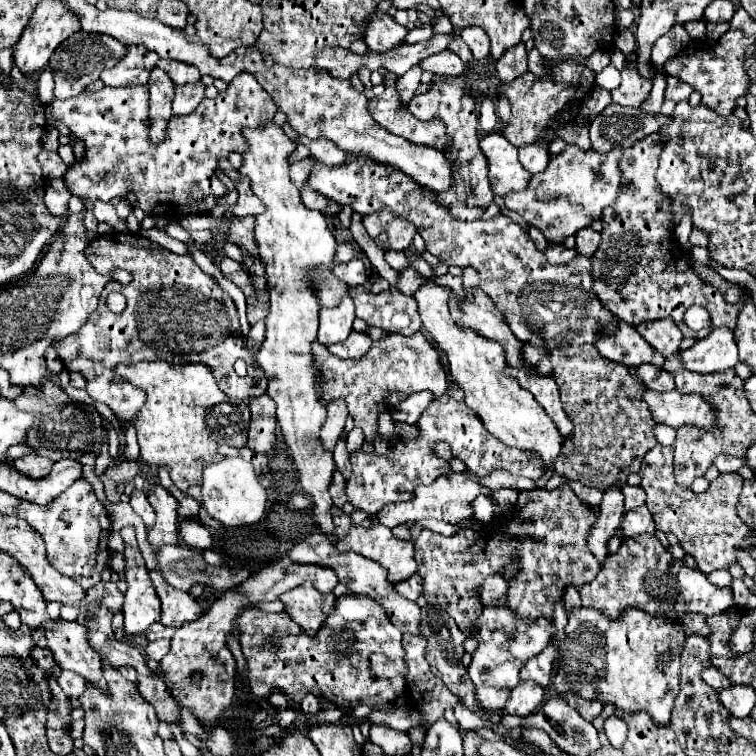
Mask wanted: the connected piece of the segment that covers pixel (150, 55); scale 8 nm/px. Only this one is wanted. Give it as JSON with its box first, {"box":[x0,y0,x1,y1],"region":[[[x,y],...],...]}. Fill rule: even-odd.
{"box":[101,46,159,86],"region":[[[131,46],[127,56],[111,70],[103,72],[101,80],[105,86],[141,86],[147,84],[151,68],[155,68],[159,56],[147,48]]]}

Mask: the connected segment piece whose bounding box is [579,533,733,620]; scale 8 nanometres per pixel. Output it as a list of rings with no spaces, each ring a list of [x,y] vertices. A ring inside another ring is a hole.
[[[647,533],[624,540],[619,552],[607,556],[607,564],[603,566],[603,570],[593,582],[585,584],[579,594],[583,606],[595,608],[611,620],[619,620],[623,610],[627,608],[639,608],[649,614],[697,612],[715,616],[731,608],[733,602],[731,588],[713,586],[703,572],[683,566],[681,560],[675,560],[661,546],[657,536]]]

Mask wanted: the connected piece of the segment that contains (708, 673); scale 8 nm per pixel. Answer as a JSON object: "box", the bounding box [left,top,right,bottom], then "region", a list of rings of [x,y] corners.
{"box":[701,666,731,690],"region":[[[707,666],[701,676],[703,676],[703,680],[705,680],[711,688],[715,688],[715,690],[719,690],[719,688],[723,688],[723,686],[727,688],[727,686],[731,684],[731,682],[729,682],[717,668],[713,668],[713,666]]]}

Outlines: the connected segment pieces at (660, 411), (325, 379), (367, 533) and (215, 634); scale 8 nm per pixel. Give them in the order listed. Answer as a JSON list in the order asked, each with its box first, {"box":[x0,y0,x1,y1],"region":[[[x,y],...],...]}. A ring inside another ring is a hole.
[{"box":[643,390,719,432],"region":[[[647,390],[643,394],[643,400],[647,400],[657,424],[667,424],[675,430],[685,424],[695,426],[703,432],[719,430],[717,408],[697,392],[681,394],[677,390],[673,392]]]},{"box":[311,332,449,440],"region":[[[415,332],[413,336],[388,334],[384,340],[374,341],[371,349],[359,360],[339,360],[333,356],[327,346],[317,340],[311,344],[313,360],[317,370],[317,392],[323,400],[323,406],[329,406],[333,400],[343,398],[353,418],[355,426],[363,430],[365,440],[373,440],[379,436],[379,414],[381,404],[395,406],[409,398],[415,392],[429,390],[435,398],[443,396],[449,388],[447,376],[439,364],[437,350],[427,342],[423,332]]]},{"box":[335,524,417,582],"region":[[[371,524],[369,528],[353,526],[335,546],[339,550],[359,552],[365,558],[379,562],[383,568],[387,568],[387,578],[399,582],[417,572],[411,542],[413,540],[395,538],[383,524]]]},{"box":[159,558,339,724],"region":[[[281,558],[275,562],[265,564],[255,574],[251,574],[249,580],[245,580],[239,586],[229,588],[221,598],[217,598],[201,616],[199,620],[183,624],[179,630],[175,630],[171,638],[171,650],[169,654],[159,662],[161,670],[165,674],[165,684],[169,688],[169,694],[181,704],[187,706],[201,722],[215,724],[223,710],[231,704],[235,696],[235,658],[231,650],[227,648],[227,640],[233,630],[233,620],[245,606],[255,606],[263,600],[277,600],[279,594],[303,584],[311,582],[321,594],[333,592],[333,588],[339,584],[339,578],[331,568],[317,566],[317,564],[295,564],[289,558]]]}]

